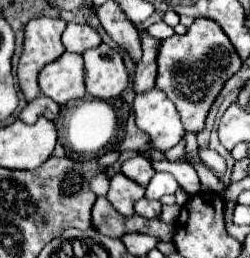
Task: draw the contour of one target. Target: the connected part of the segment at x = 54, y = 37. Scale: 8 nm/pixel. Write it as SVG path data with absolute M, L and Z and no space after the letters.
M35 18L25 28L25 42L23 42L23 54L19 60L19 86L25 94L27 102L35 100L39 96L39 84L37 76L43 66L57 60L65 46L61 44L61 34L65 30L67 22L61 18Z

